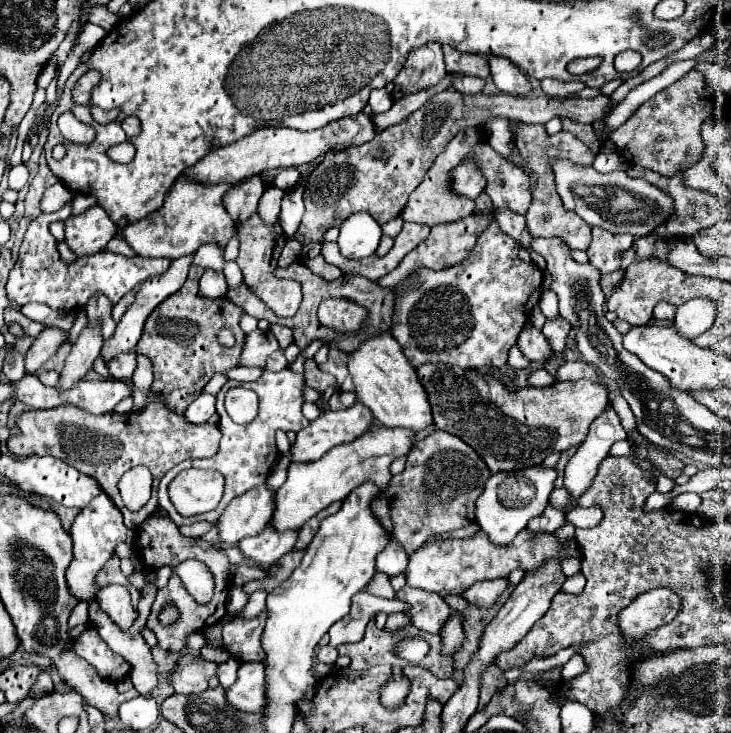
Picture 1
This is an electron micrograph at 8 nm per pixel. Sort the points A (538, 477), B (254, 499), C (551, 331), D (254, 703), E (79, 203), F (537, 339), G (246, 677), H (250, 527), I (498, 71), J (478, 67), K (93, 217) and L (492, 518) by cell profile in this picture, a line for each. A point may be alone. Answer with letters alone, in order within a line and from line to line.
A L
B H
C
D G
E
F
I
J
K

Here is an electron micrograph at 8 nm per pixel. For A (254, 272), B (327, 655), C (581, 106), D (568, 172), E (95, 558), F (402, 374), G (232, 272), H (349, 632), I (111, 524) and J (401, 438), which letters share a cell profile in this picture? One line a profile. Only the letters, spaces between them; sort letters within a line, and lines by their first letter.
A
B
C
D
E I
F
G
H
J

